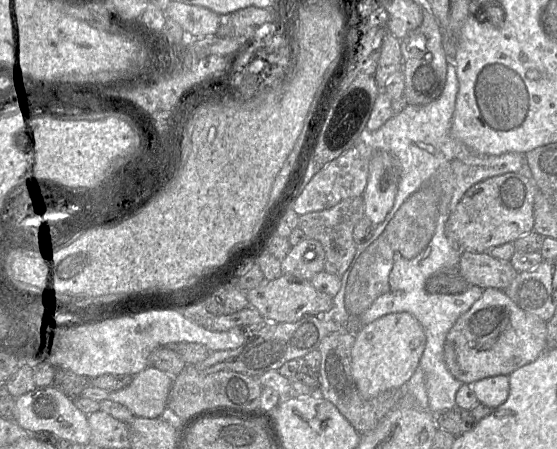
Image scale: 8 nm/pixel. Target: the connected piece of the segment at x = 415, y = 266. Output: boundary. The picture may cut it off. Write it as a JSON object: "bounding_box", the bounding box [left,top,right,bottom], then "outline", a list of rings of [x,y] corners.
{"bounding_box":[333,58,524,414],"outline":[[[455,58],[453,62],[447,65],[446,83],[440,97],[435,101],[426,105],[407,105],[400,113],[393,115],[385,124],[377,131],[377,134],[372,134],[374,141],[371,142],[375,151],[378,149],[388,150],[400,163],[401,176],[398,183],[397,193],[395,196],[394,204],[390,212],[387,214],[385,220],[375,227],[372,237],[366,242],[359,244],[352,263],[349,268],[341,277],[341,288],[339,292],[333,297],[333,314],[338,318],[358,317],[361,321],[361,325],[367,325],[380,317],[397,312],[408,312],[412,314],[422,325],[426,334],[426,346],[420,359],[419,367],[423,370],[426,382],[426,391],[428,397],[429,411],[431,413],[439,414],[440,412],[447,411],[456,406],[455,396],[458,389],[464,384],[463,382],[454,378],[449,372],[444,361],[444,343],[446,336],[458,318],[467,312],[470,307],[482,296],[483,290],[479,286],[472,285],[470,288],[460,294],[431,294],[425,290],[425,284],[427,280],[433,275],[441,271],[449,271],[456,267],[459,263],[462,251],[454,246],[445,234],[445,224],[453,212],[458,202],[461,200],[465,192],[474,184],[481,182],[485,179],[502,175],[505,173],[519,172],[524,160],[524,154],[516,152],[507,152],[500,155],[480,155],[472,152],[464,144],[456,140],[451,134],[452,118],[455,110],[456,97],[458,93],[459,83],[457,78],[457,71],[455,66]]]}

